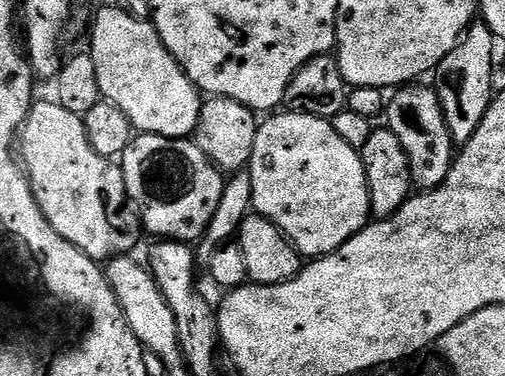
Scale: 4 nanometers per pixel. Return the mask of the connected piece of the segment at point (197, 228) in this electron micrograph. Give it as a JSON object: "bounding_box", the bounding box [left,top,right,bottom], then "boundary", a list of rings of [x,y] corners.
{"bounding_box":[119,133,227,243],"boundary":[[[138,133],[121,155],[119,165],[125,176],[125,190],[139,211],[142,227],[157,240],[196,243],[227,198],[226,175],[189,138]]]}

